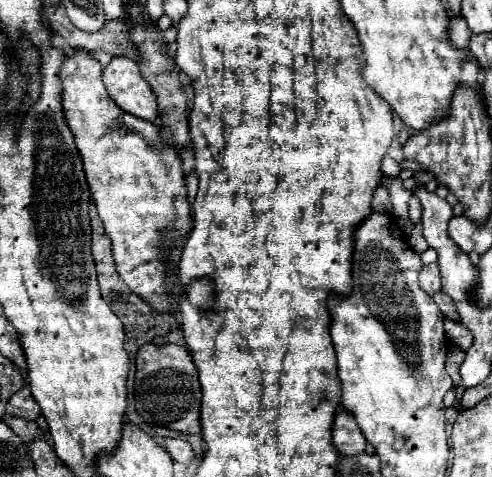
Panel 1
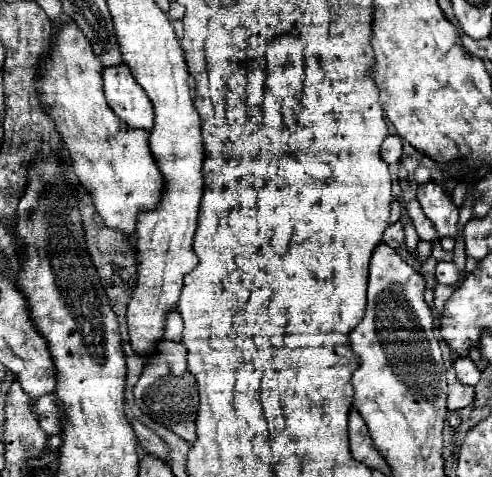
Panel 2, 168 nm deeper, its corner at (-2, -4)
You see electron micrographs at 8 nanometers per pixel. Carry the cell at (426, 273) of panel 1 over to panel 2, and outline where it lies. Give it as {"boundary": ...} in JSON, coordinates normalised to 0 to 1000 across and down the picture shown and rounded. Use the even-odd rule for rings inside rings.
{"boundary":[[[890,549],[886,558],[886,591],[890,595],[927,595],[935,587],[935,566],[919,549]]]}

